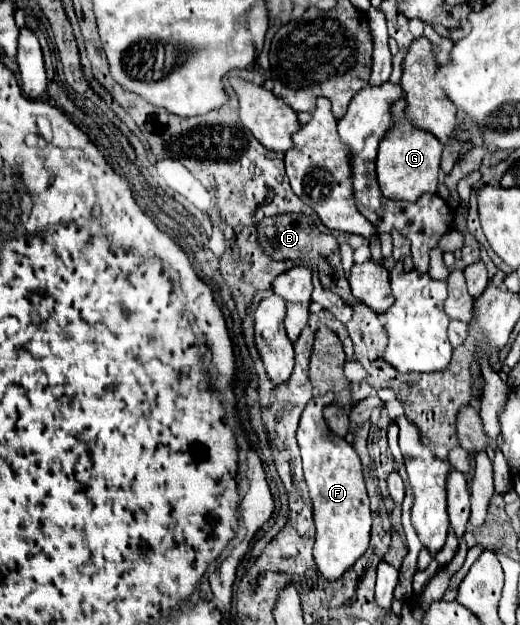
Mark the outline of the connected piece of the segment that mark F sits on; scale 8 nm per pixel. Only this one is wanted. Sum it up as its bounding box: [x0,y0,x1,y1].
[297,393,371,581]

